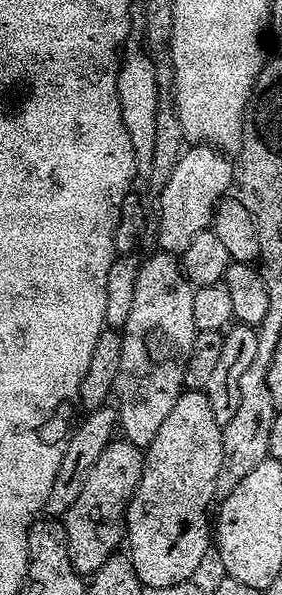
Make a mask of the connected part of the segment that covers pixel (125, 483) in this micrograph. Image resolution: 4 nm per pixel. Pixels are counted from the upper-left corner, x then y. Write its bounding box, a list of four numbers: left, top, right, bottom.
[62,438,144,578]

